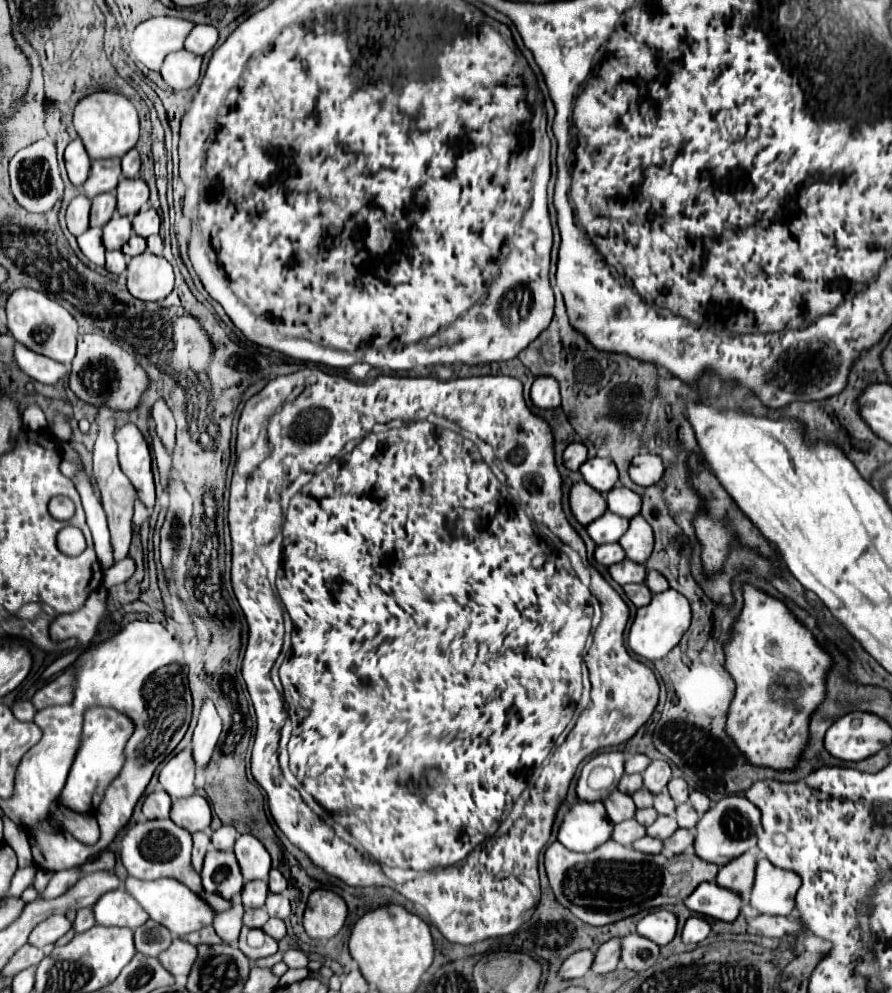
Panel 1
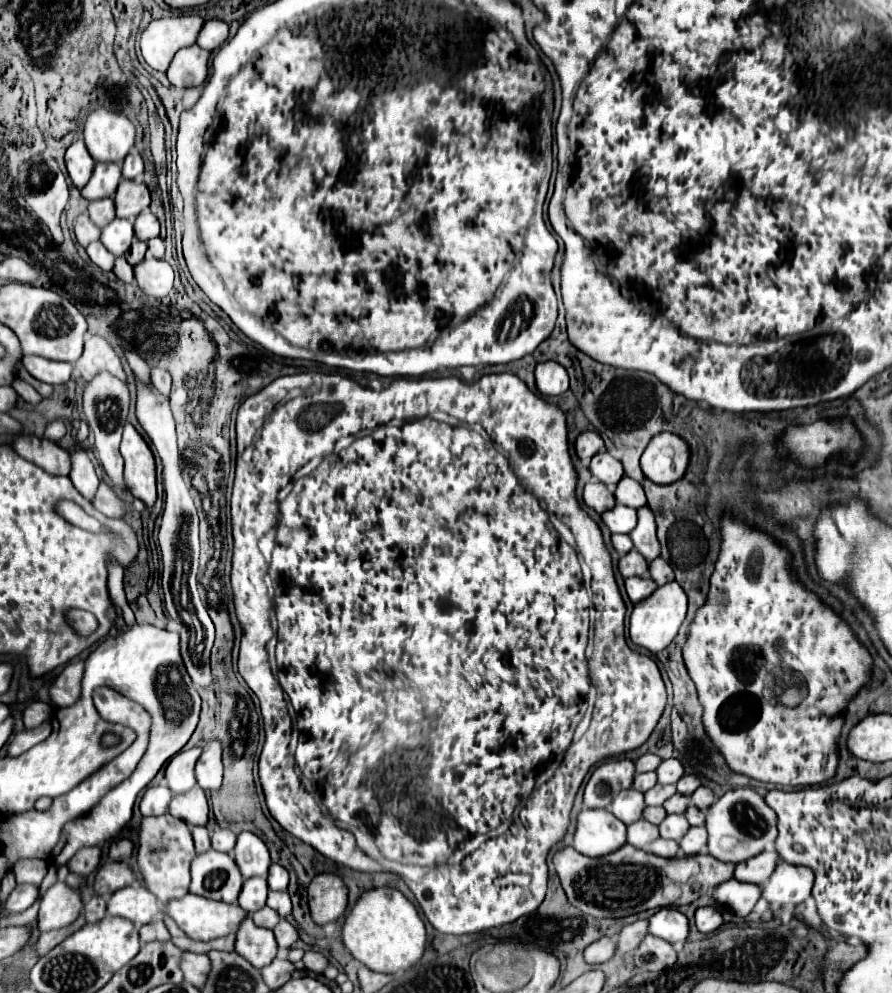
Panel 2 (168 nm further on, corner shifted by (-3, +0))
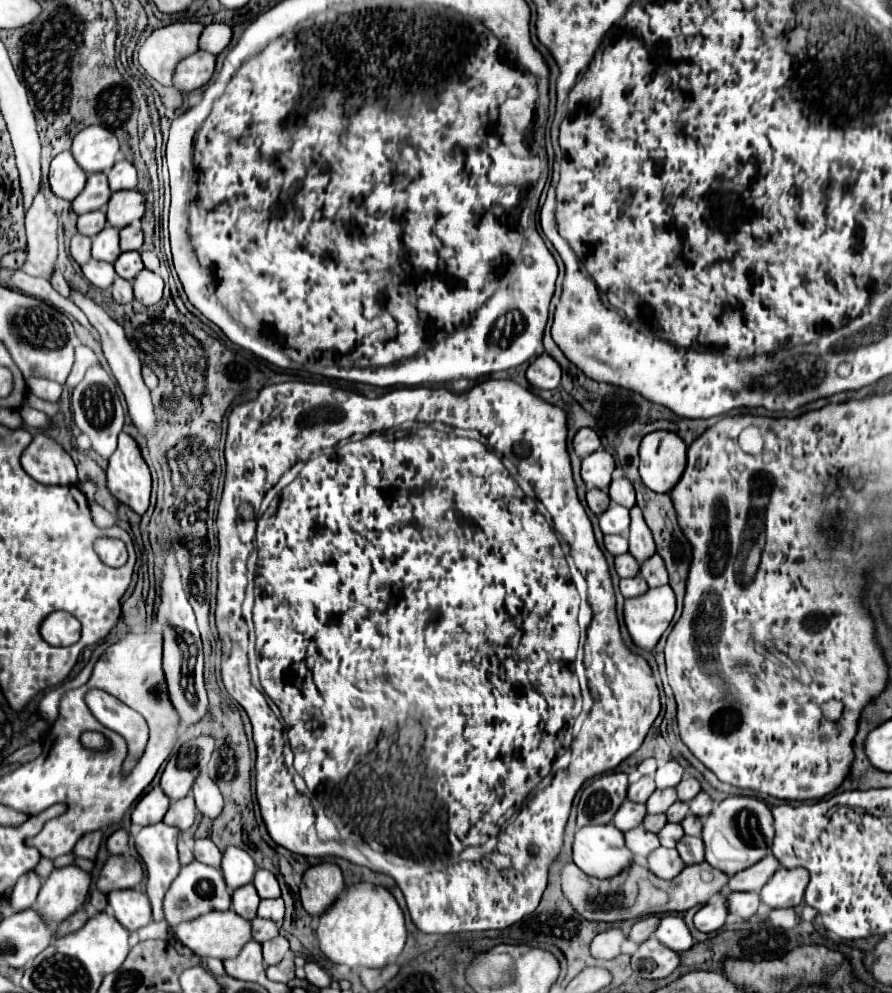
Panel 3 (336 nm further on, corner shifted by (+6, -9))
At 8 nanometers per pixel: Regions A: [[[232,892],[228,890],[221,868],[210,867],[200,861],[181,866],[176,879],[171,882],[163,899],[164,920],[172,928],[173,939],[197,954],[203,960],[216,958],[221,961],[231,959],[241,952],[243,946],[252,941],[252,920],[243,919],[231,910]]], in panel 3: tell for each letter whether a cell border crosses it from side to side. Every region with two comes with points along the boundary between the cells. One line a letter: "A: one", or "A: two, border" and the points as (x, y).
A: two, border (229, 909), (206, 912), (179, 923), (173, 929)

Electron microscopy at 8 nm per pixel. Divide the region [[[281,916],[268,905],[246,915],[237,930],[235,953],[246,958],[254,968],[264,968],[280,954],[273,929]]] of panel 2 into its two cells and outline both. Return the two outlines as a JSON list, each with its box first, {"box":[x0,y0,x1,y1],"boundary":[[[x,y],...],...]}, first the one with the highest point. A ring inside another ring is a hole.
[{"box":[251,905,281,929],"boundary":[[[268,905],[260,908],[257,912],[251,914],[252,921],[261,928],[274,929],[274,926],[281,920],[281,916],[272,910]]]},{"box":[235,915,280,968],"boundary":[[[246,915],[237,930],[235,953],[246,958],[254,968],[264,968],[280,954],[273,929],[261,928]]]}]

